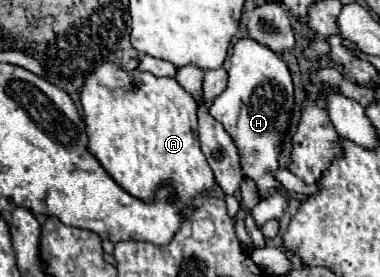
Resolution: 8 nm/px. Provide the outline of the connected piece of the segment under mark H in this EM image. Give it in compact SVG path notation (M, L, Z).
M253 38L237 40L231 54L229 84L225 92L211 104L209 114L225 126L227 134L237 144L241 152L243 176L253 178L257 182L261 198L283 190L273 178L273 172L279 166L277 146L283 130L289 128L289 114L293 112L293 102L293 82L283 58Z

